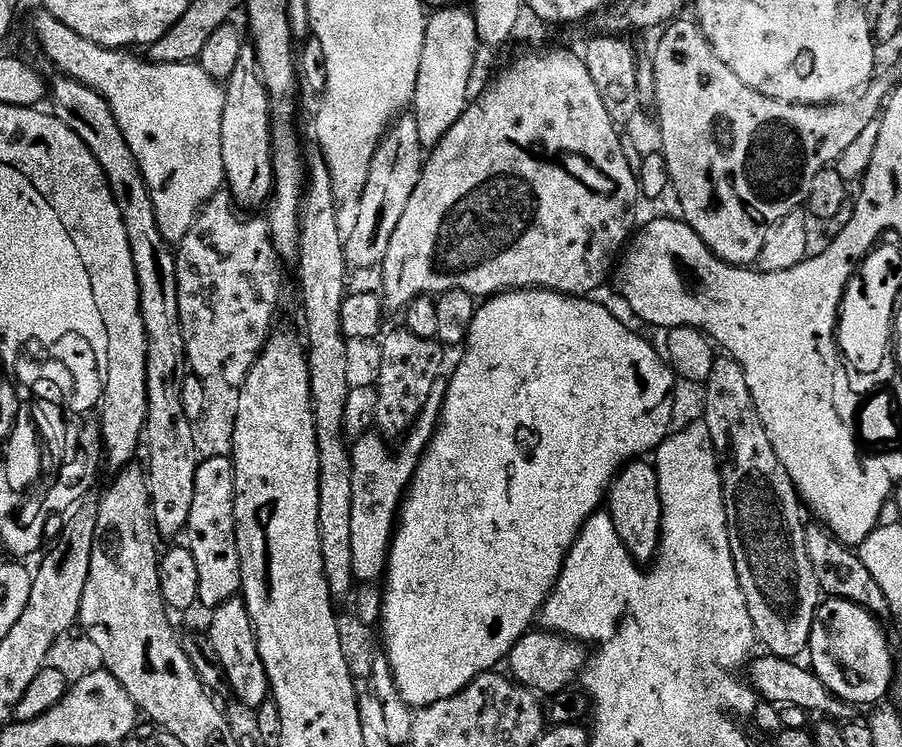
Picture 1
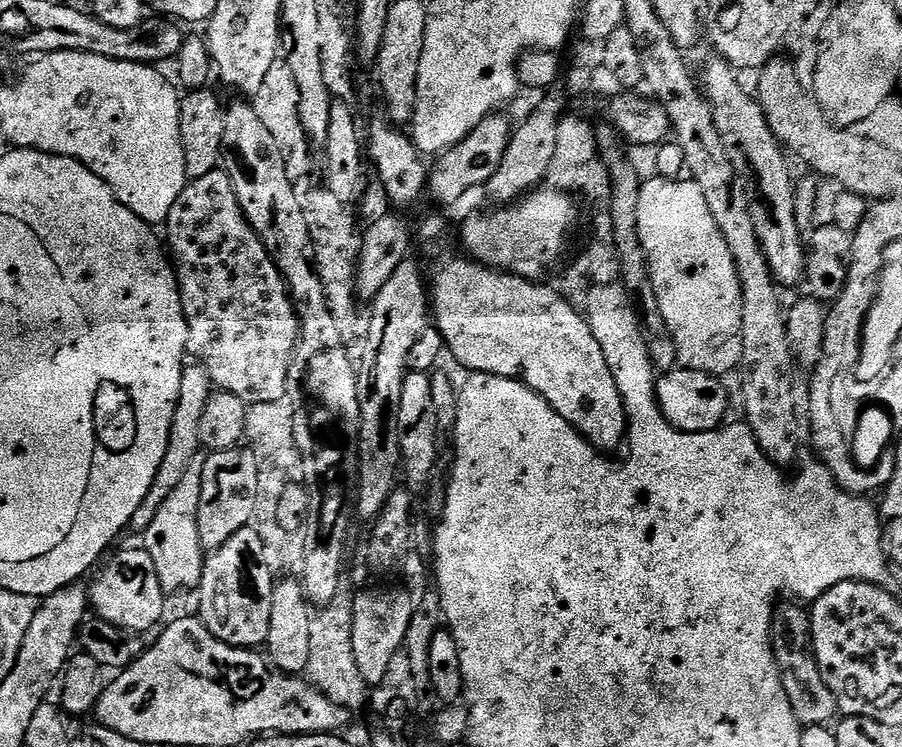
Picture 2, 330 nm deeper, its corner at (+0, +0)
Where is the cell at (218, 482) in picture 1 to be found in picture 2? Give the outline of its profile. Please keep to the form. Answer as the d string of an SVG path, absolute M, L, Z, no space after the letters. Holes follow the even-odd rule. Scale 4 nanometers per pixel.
M237 446L213 451L209 460L202 464L202 498L198 506L198 538L205 553L218 550L238 530L252 523L258 498L259 455L251 447Z

